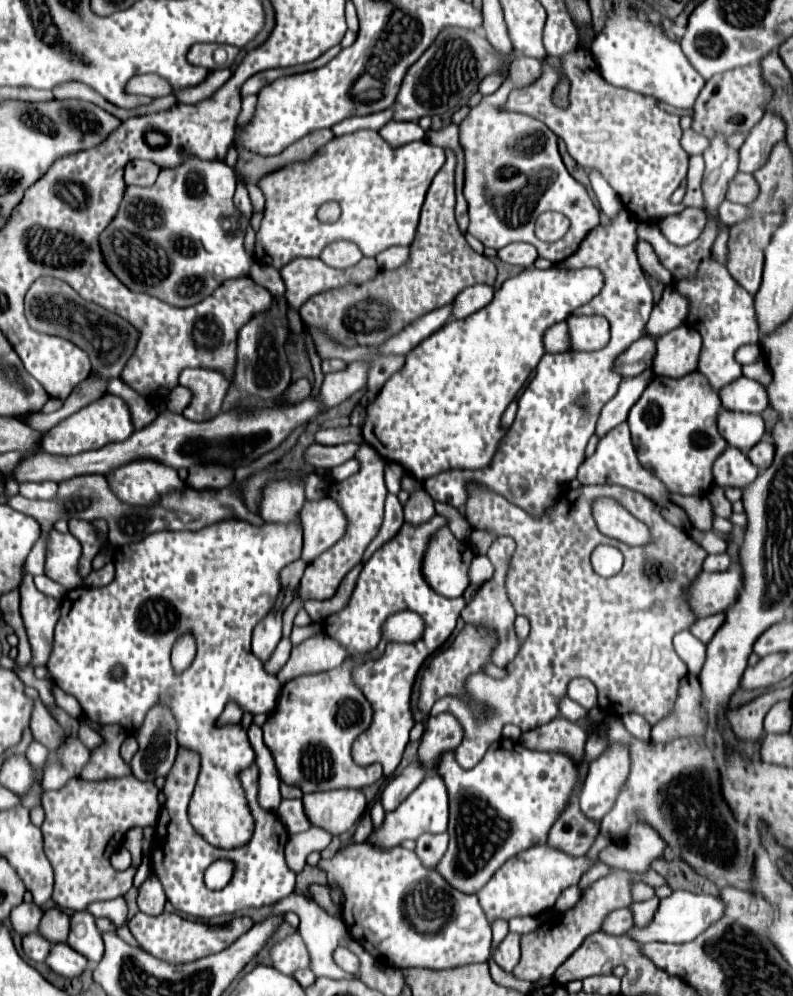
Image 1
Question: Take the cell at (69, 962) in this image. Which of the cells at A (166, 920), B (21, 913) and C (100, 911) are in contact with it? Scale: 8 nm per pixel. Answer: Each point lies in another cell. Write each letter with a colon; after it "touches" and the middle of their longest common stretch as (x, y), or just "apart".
A: apart
B: apart
C: apart

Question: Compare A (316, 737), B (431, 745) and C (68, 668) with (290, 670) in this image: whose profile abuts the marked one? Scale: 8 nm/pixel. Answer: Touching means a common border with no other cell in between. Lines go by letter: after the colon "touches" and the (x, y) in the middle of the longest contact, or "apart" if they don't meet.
A: touches (315, 673)
B: apart
C: touches (278, 680)

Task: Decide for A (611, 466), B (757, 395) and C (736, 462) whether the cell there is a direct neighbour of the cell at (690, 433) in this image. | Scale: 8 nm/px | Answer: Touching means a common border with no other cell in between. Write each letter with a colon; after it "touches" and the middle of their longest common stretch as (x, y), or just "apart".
A: touches (639, 460)
B: touches (719, 399)
C: touches (713, 464)

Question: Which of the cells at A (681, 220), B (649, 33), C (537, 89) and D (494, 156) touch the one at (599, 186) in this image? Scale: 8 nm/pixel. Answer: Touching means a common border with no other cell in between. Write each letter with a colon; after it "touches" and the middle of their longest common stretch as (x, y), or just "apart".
A: apart
B: apart
C: touches (607, 183)
D: touches (597, 205)

